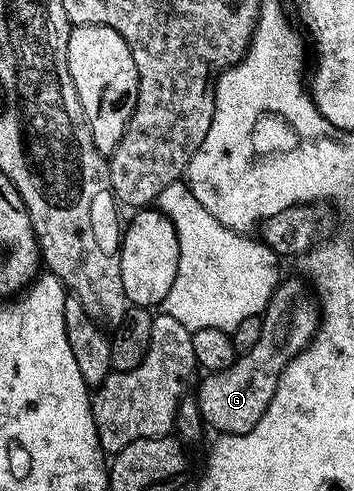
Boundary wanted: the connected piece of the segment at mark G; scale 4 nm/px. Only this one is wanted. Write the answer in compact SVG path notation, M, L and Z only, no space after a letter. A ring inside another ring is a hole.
M280 280L262 314L261 339L253 351L236 356L235 365L220 373L204 376L199 385L199 415L204 426L212 425L219 435L238 435L253 431L265 415L265 407L277 391L277 383L288 363L306 349L319 330L321 305L303 290L304 282Z

